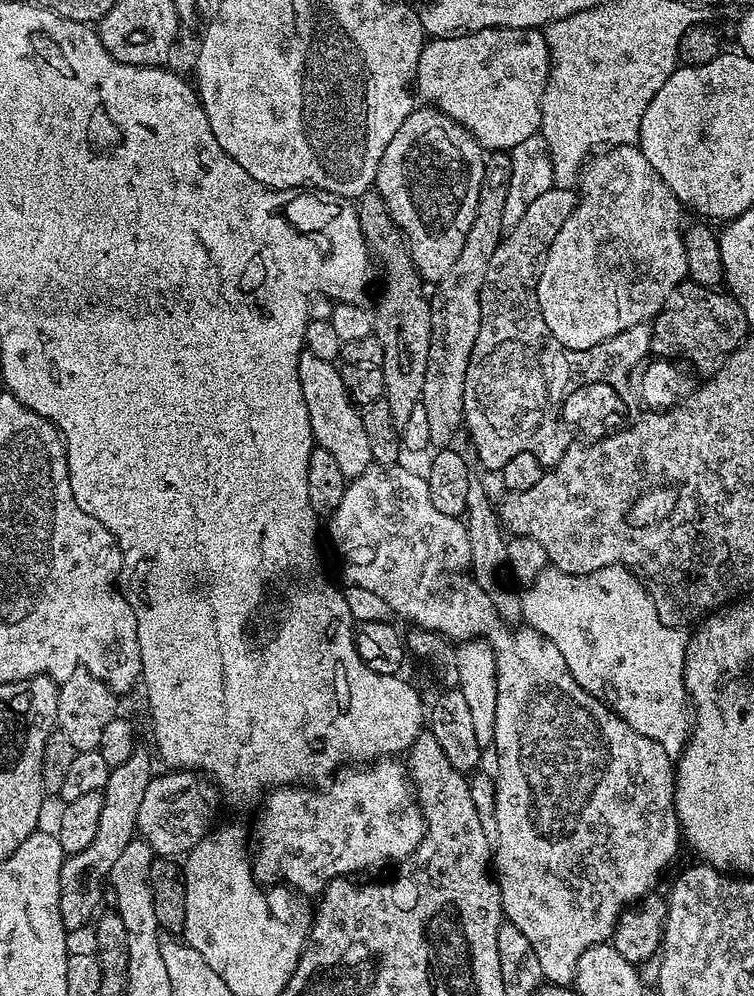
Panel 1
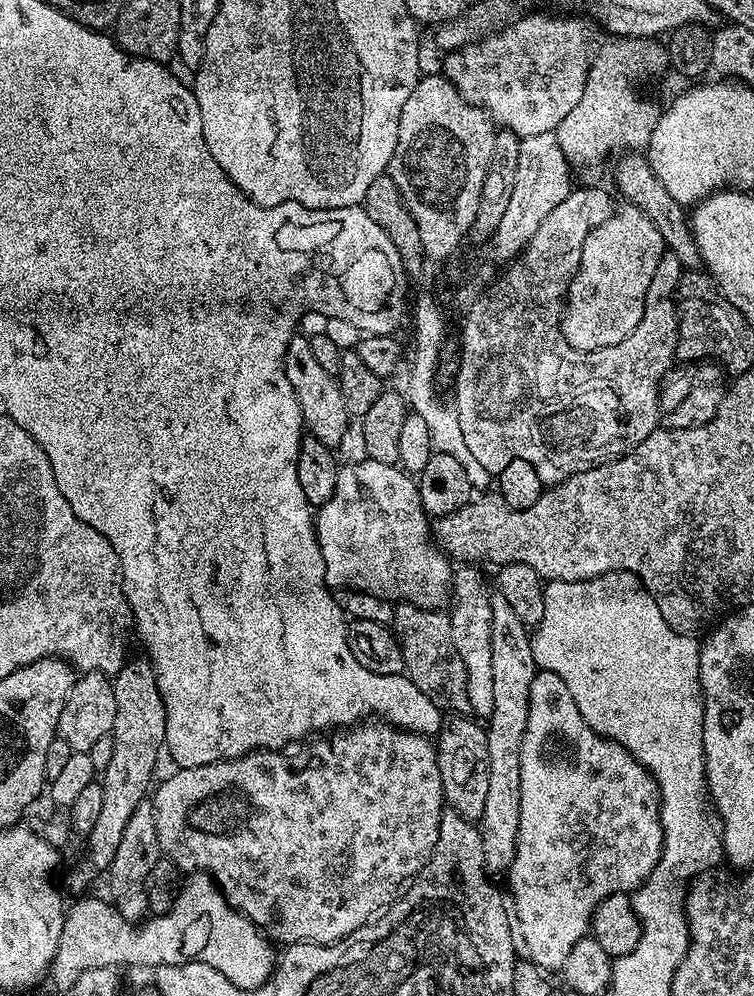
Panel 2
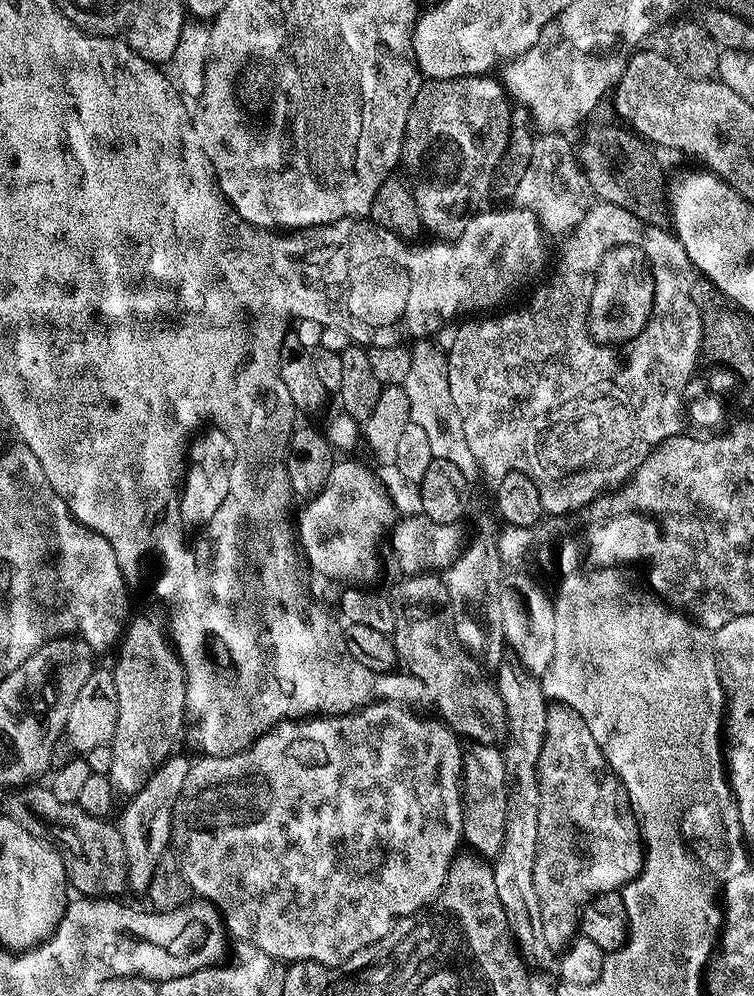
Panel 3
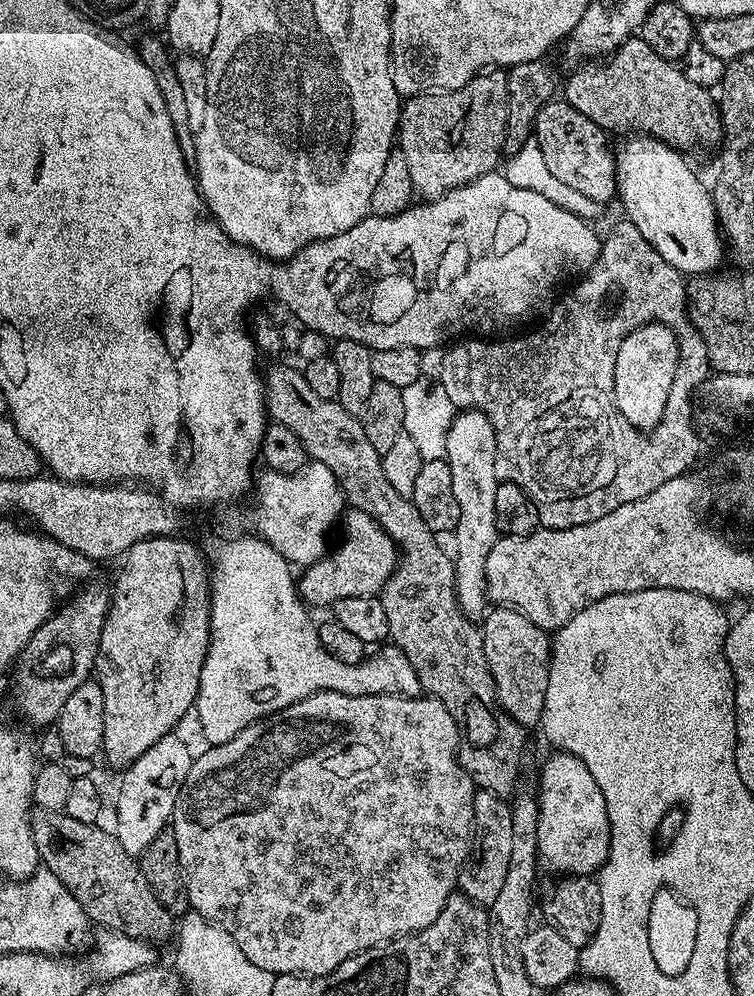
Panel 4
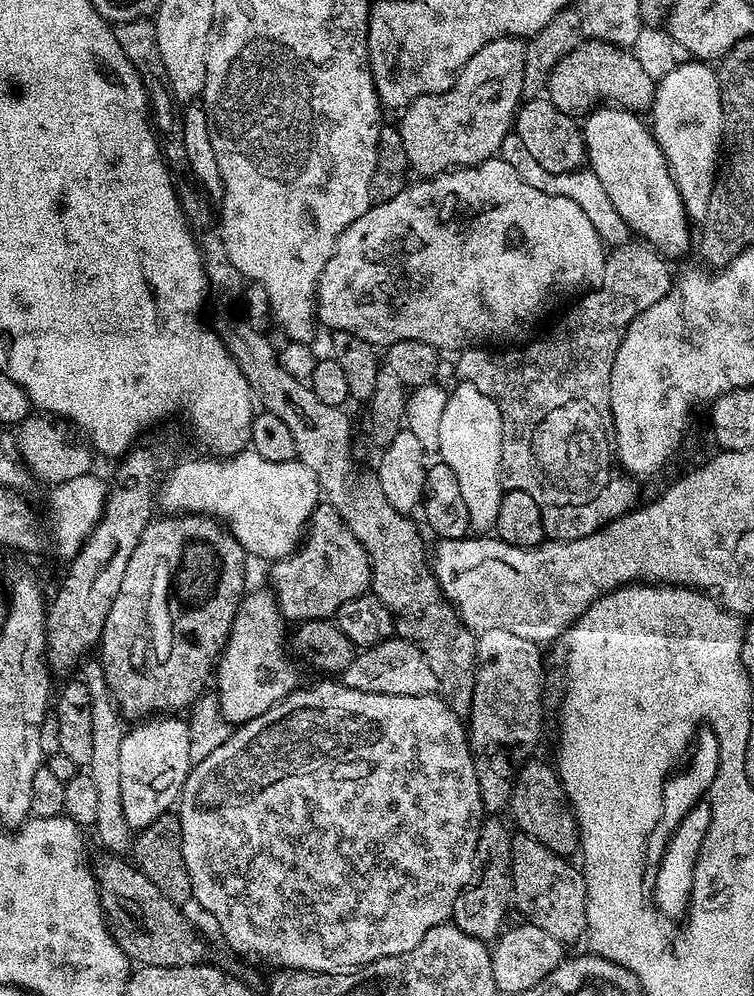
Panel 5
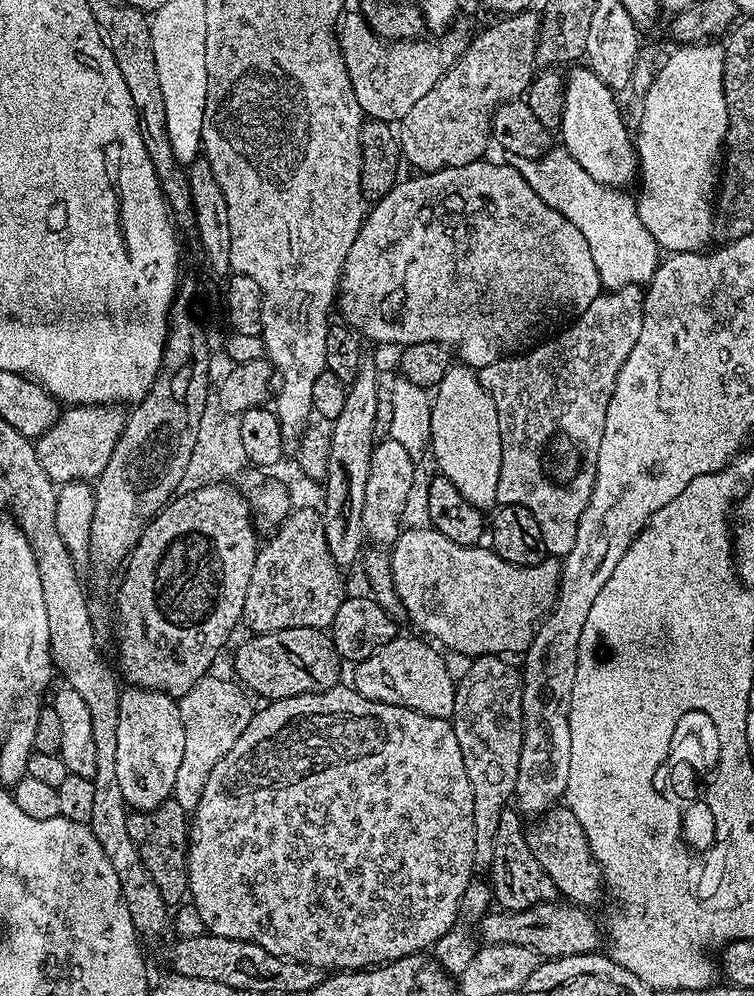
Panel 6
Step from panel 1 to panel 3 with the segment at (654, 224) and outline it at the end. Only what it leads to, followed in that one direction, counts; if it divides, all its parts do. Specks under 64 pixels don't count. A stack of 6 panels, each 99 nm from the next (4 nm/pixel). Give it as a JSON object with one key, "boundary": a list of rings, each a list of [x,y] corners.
{"boundary":[[[631,243],[612,248],[596,268],[596,281],[586,304],[586,327],[595,343],[620,346],[639,335],[650,322],[648,311],[654,305],[651,271],[641,253]]]}

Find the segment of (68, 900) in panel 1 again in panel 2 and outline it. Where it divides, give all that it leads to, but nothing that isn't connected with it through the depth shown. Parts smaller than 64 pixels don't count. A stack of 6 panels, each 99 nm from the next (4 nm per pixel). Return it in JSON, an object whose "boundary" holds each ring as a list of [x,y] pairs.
{"boundary":[[[129,659],[115,673],[112,689],[116,707],[111,734],[114,754],[110,758],[110,766],[106,766],[102,773],[102,811],[98,813],[98,822],[94,822],[94,830],[87,833],[88,853],[68,872],[68,888],[72,892],[80,892],[76,894],[87,893],[96,875],[99,872],[100,875],[107,873],[110,862],[114,862],[114,854],[118,854],[126,822],[130,822],[130,814],[134,814],[134,810],[145,803],[153,787],[152,775],[156,772],[156,759],[160,752],[162,756],[165,747],[166,710],[151,660]]]}

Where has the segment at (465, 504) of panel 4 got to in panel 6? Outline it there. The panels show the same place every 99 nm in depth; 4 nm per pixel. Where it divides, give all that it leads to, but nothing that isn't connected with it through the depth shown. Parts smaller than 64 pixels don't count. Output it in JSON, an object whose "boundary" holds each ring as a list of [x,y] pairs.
{"boundary":[[[463,362],[453,363],[446,378],[435,389],[432,406],[432,432],[430,452],[436,455],[439,475],[446,477],[475,508],[481,510],[495,509],[498,501],[498,482],[502,470],[502,438],[498,426],[498,410],[492,401],[492,395],[484,389],[479,375]]]}

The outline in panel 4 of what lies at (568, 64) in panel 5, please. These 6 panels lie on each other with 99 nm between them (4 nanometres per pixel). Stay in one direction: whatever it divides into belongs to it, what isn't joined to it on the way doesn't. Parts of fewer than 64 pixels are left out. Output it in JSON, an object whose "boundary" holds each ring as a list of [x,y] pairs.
{"boundary":[[[639,38],[627,40],[611,57],[603,62],[592,62],[581,72],[576,72],[568,81],[563,81],[562,96],[578,114],[586,114],[590,122],[607,130],[609,133],[643,134],[670,144],[677,150],[692,148],[696,143],[719,145],[721,143],[722,117],[713,93],[707,88],[692,82],[683,67],[673,61],[664,60],[657,52],[650,50],[646,42]]]}

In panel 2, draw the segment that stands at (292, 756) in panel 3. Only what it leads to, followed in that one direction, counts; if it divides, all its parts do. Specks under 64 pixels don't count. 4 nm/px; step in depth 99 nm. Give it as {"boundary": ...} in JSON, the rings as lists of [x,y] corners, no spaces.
{"boundary":[[[368,718],[343,730],[333,731],[329,736],[332,736],[329,740],[312,738],[307,742],[296,742],[283,750],[249,752],[239,760],[218,760],[215,764],[203,764],[193,768],[177,767],[173,776],[168,776],[161,784],[159,781],[155,785],[150,796],[161,853],[167,859],[173,860],[181,873],[208,873],[220,885],[229,904],[253,924],[263,926],[270,923],[276,912],[276,925],[273,926],[272,932],[278,939],[284,940],[285,945],[337,944],[387,908],[397,899],[401,889],[419,876],[426,862],[430,862],[434,846],[438,842],[440,816],[446,811],[436,745],[429,737],[419,736],[417,732],[405,732],[403,728],[394,728],[376,718]]]}

